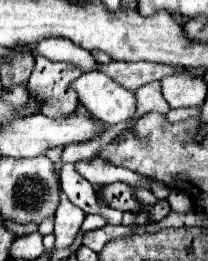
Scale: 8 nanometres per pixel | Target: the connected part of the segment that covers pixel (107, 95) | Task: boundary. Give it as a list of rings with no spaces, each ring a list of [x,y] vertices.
[[[85,72],[73,82],[73,88],[83,108],[105,124],[119,124],[135,114],[135,92],[123,88],[103,72]]]

